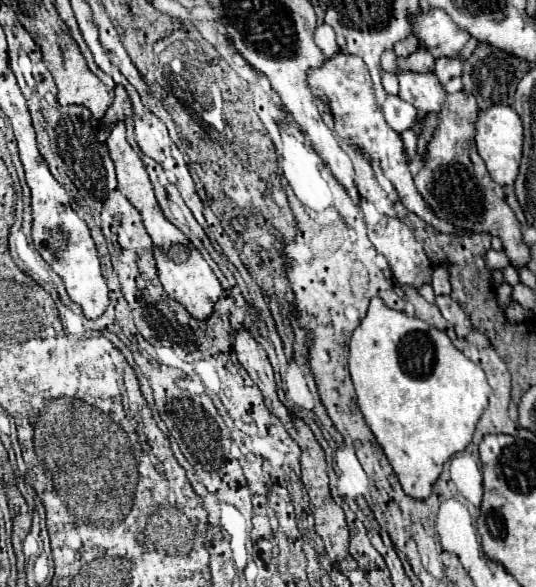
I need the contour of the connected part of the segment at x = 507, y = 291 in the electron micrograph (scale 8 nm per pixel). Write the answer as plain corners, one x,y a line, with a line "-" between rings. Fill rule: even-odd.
503,283
496,289
496,299
501,308
505,309
512,303
511,294
512,286
508,283

